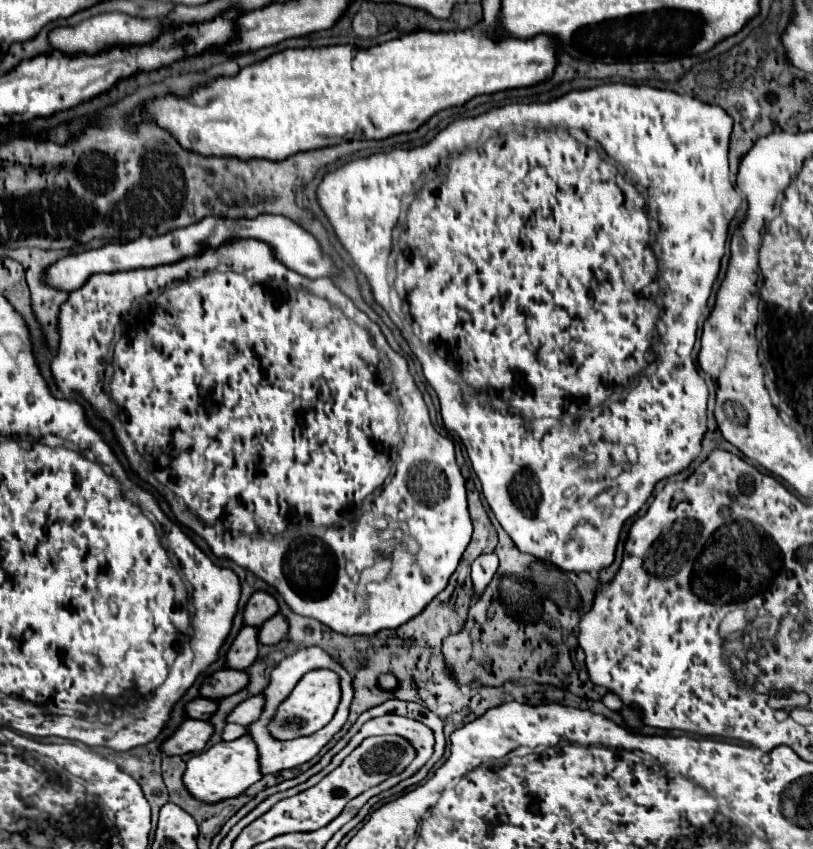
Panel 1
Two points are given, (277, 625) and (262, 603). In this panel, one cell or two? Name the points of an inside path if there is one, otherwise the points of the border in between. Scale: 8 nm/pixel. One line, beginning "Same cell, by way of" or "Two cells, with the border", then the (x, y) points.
Two cells, with the border (259, 627), (263, 626), (266, 620), (269, 620), (270, 618), (272, 618), (272, 616), (275, 616), (279, 611)

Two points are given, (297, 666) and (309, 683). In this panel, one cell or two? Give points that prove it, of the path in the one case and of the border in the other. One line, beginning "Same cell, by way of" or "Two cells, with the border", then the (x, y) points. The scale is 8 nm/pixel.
Two cells, with the border (297, 683), (300, 681), (300, 678), (302, 678), (304, 674), (310, 672), (310, 670), (315, 670), (318, 668), (328, 668)

